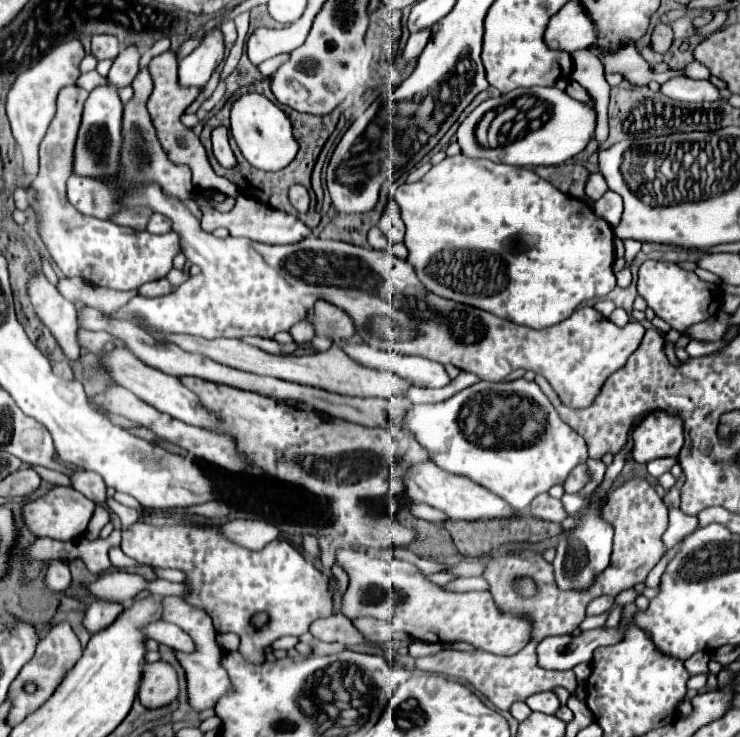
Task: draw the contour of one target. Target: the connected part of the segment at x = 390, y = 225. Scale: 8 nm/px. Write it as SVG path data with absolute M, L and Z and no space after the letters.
M389 198L389 204L385 208L385 214L379 222L379 228L383 230L383 234L389 238L389 242L403 242L403 236L405 236L405 226L403 226L403 220L399 216L399 206L393 198Z

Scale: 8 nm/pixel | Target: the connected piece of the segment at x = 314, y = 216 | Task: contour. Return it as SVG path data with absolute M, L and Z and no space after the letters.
M309 208L305 214L299 212L299 220L305 222L305 224L313 230L313 228L317 228L317 224L319 224L319 220L321 220L321 214L319 214L315 208Z

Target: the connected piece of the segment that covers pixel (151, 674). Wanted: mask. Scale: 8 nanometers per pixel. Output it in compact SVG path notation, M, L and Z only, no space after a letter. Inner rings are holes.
M155 662L147 664L143 670L143 680L139 686L139 700L147 710L163 708L177 700L179 678L171 664Z

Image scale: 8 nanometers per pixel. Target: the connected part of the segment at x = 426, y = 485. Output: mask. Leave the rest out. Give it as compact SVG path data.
M423 462L413 466L407 476L405 476L405 496L413 502L423 502L429 504L441 512L445 512L453 520L467 520L467 522L477 522L477 520L495 520L495 518L515 518L521 516L521 512L515 512L507 502L503 502L499 496L489 492L487 488L475 484L473 480L465 476L455 476L433 462Z

